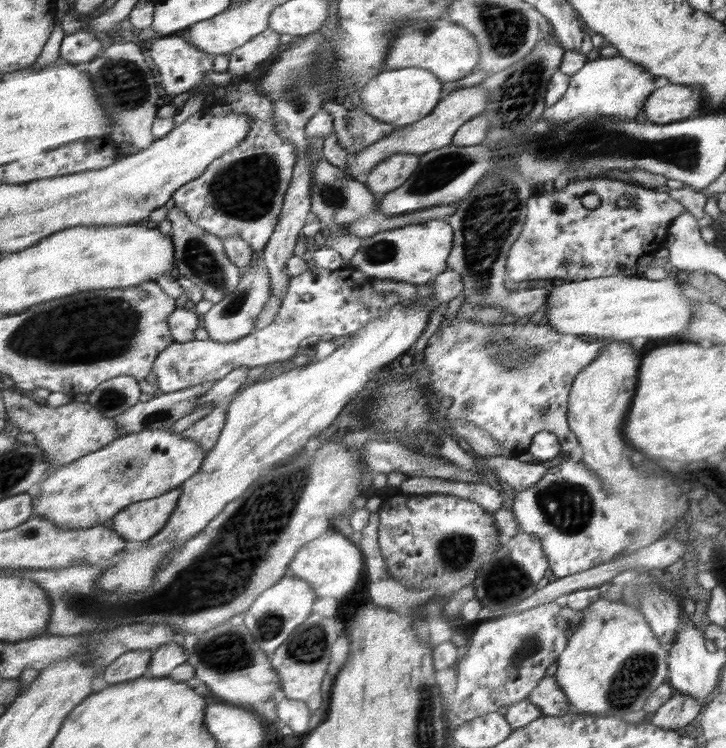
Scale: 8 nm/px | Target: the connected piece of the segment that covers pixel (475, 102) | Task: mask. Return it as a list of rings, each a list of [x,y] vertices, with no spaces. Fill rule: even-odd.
[[[481,85],[452,91],[444,97],[444,100],[439,105],[435,106],[434,112],[424,117],[422,121],[415,122],[414,125],[398,127],[392,134],[381,138],[378,142],[372,144],[372,146],[364,148],[362,152],[354,154],[354,160],[347,162],[344,171],[346,171],[348,176],[352,177],[361,172],[371,171],[386,158],[399,153],[420,156],[451,145],[456,131],[465,122],[470,121],[471,118],[478,117],[482,114],[484,108],[486,108],[486,92],[487,90],[482,90]]]

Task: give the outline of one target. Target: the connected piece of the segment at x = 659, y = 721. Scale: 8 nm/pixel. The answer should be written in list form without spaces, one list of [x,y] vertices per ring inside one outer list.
[[[675,691],[670,700],[667,700],[655,713],[649,715],[647,721],[654,727],[678,731],[678,728],[688,726],[698,716],[700,710],[702,706],[698,698]]]

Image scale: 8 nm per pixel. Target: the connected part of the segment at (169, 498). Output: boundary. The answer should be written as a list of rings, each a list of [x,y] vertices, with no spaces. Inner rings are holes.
[[[180,488],[173,489],[161,497],[130,505],[113,518],[113,528],[129,541],[147,541],[166,526],[182,494]]]

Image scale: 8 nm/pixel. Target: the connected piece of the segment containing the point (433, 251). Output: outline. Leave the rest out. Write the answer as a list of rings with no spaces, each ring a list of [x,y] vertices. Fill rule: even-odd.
[[[445,219],[385,230],[361,242],[350,264],[373,280],[389,278],[411,282],[417,287],[433,281],[446,271],[447,258],[454,248],[454,230]]]

